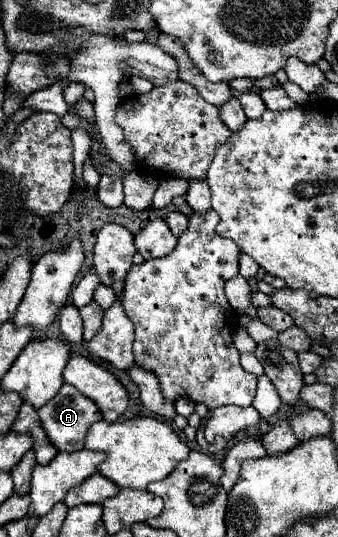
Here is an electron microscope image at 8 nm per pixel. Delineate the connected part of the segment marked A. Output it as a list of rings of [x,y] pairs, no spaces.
[[[64,384],[58,394],[48,400],[40,410],[38,410],[38,416],[42,420],[42,428],[48,436],[48,440],[56,446],[56,450],[60,452],[76,452],[76,450],[82,450],[84,448],[84,436],[86,436],[86,430],[90,428],[90,424],[98,422],[102,416],[98,412],[98,406],[88,400],[84,394],[80,394],[76,388]]]

